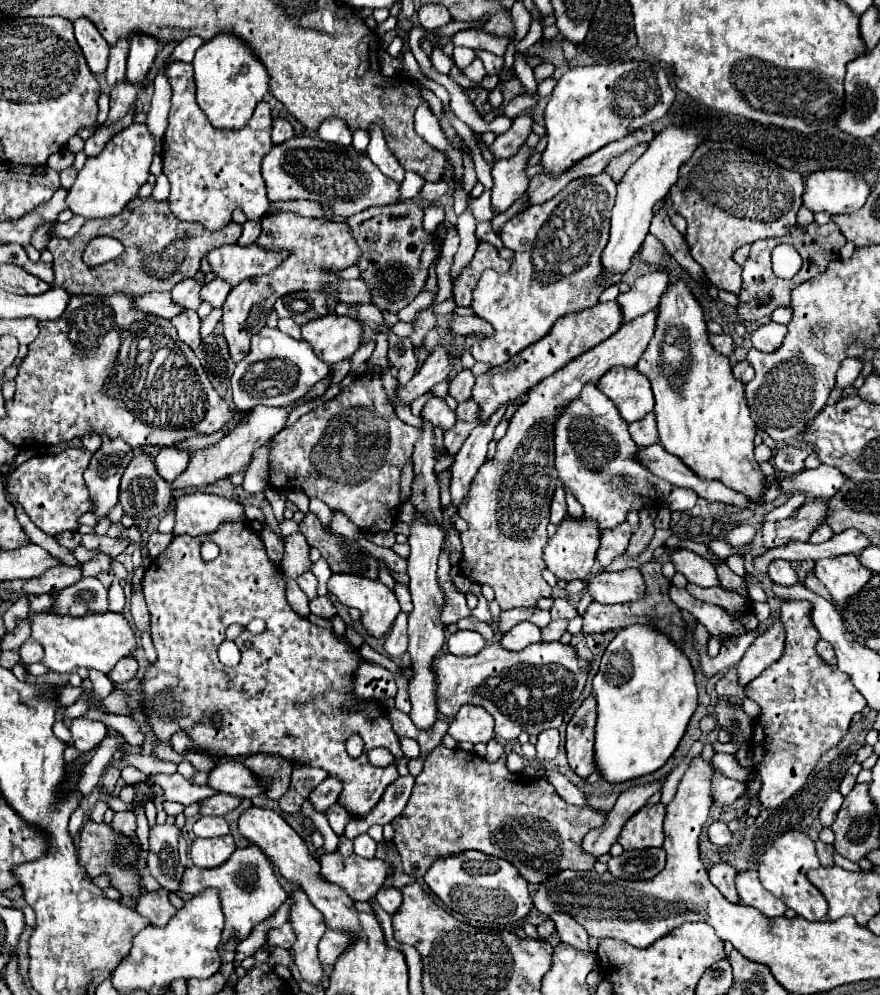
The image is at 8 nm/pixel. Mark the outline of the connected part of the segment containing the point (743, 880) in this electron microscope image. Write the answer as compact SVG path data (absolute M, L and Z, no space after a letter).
M745 871L737 875L737 891L743 905L759 909L765 917L781 917L785 915L785 903L781 899L775 899L759 881L755 871Z

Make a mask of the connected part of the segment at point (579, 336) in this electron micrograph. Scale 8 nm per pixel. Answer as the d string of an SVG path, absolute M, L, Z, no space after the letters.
M617 301L597 303L595 307L563 315L539 343L533 343L531 347L523 349L521 353L511 357L509 363L493 367L481 377L477 377L477 383L473 387L473 399L481 407L481 421L487 421L487 417L495 413L503 403L507 403L507 399L517 399L519 395L525 395L531 387L535 387L539 381L553 375L555 371L563 369L577 355L609 339L621 327L621 323L623 323L623 313Z

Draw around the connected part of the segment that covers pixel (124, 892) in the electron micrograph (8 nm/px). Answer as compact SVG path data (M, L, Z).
M87 821L79 831L79 861L81 861L81 865L85 867L89 877L109 873L111 885L121 891L121 903L125 903L127 907L135 907L137 897L141 895L139 873L135 869L125 867L125 865L131 865L139 853L141 851L129 839L123 839L123 835L115 835L115 831L111 831L111 825Z

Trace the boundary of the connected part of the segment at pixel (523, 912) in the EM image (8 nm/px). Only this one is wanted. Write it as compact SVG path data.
M463 851L451 857L437 859L425 873L429 889L455 913L483 923L517 923L525 919L533 907L527 881L507 863L481 851Z

